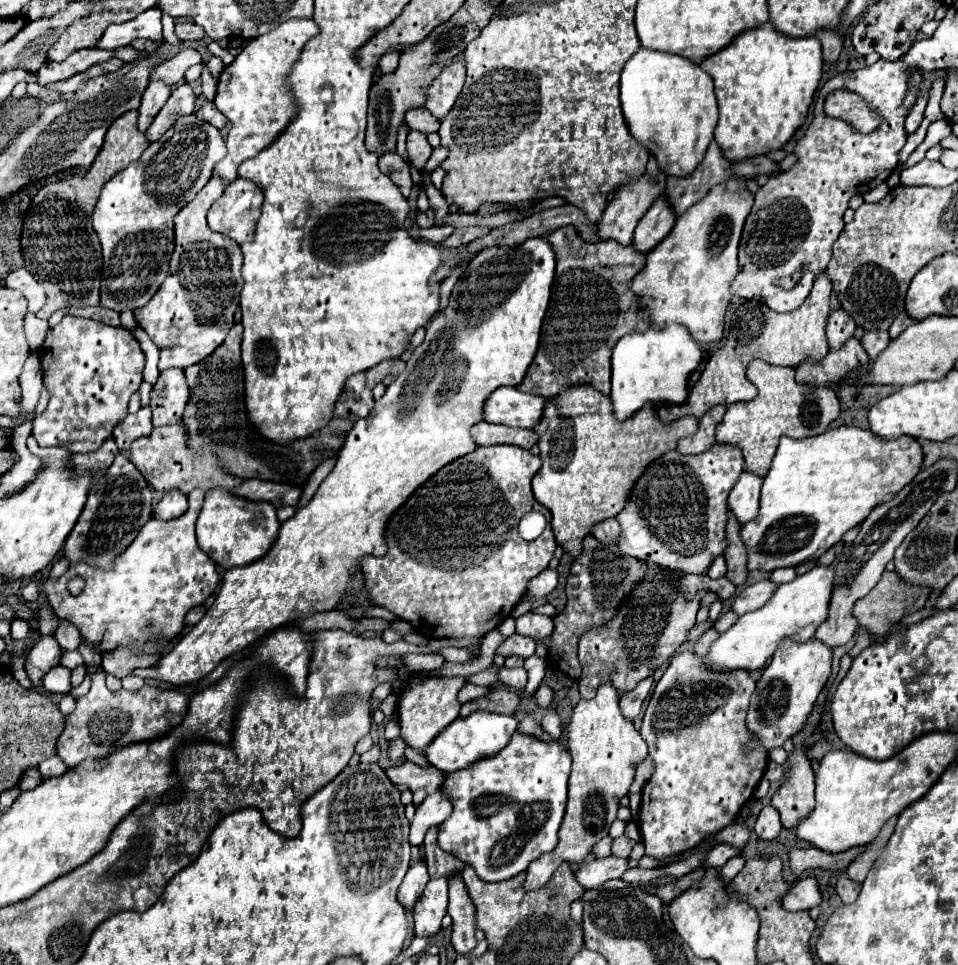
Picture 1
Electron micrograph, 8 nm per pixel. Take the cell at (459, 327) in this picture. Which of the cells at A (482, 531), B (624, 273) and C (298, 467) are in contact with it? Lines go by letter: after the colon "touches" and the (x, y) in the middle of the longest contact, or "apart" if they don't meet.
A: touches (403, 503)
B: touches (554, 270)
C: touches (352, 426)

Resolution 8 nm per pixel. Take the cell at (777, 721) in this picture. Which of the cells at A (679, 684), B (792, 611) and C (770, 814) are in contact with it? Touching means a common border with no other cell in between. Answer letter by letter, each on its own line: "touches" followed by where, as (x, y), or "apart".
A: touches (747, 725)
B: touches (790, 637)
C: apart

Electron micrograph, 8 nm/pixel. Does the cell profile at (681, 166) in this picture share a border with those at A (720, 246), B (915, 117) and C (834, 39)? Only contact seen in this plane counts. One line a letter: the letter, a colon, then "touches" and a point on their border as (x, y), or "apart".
A: apart
B: apart
C: apart

